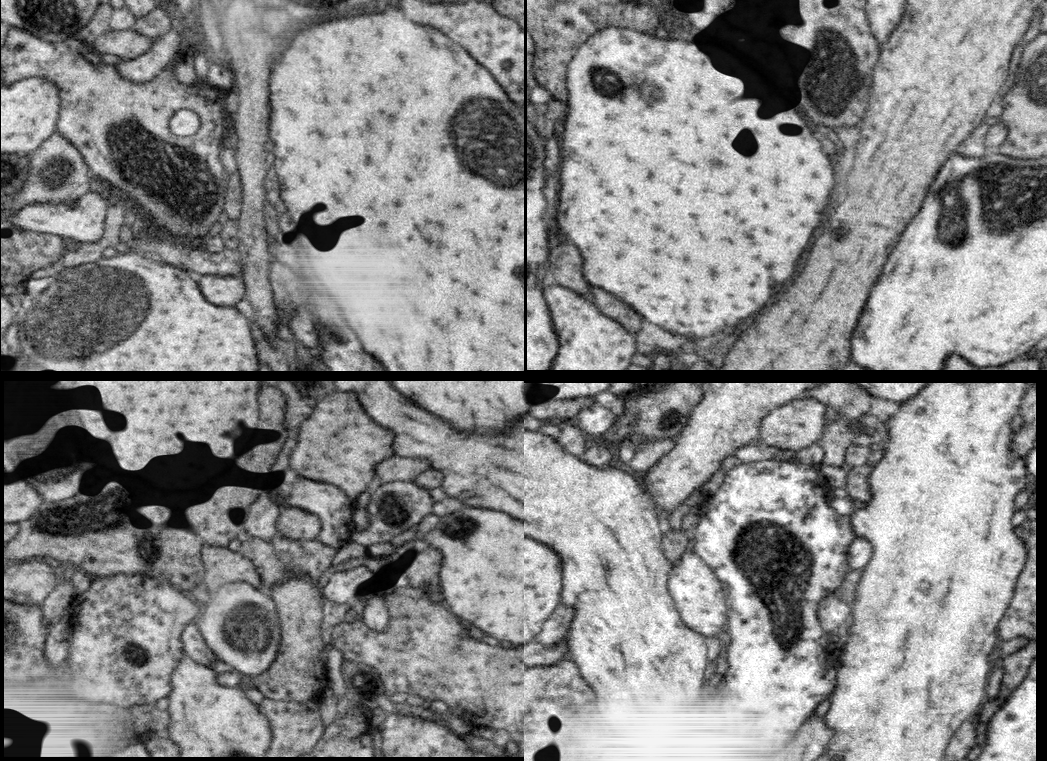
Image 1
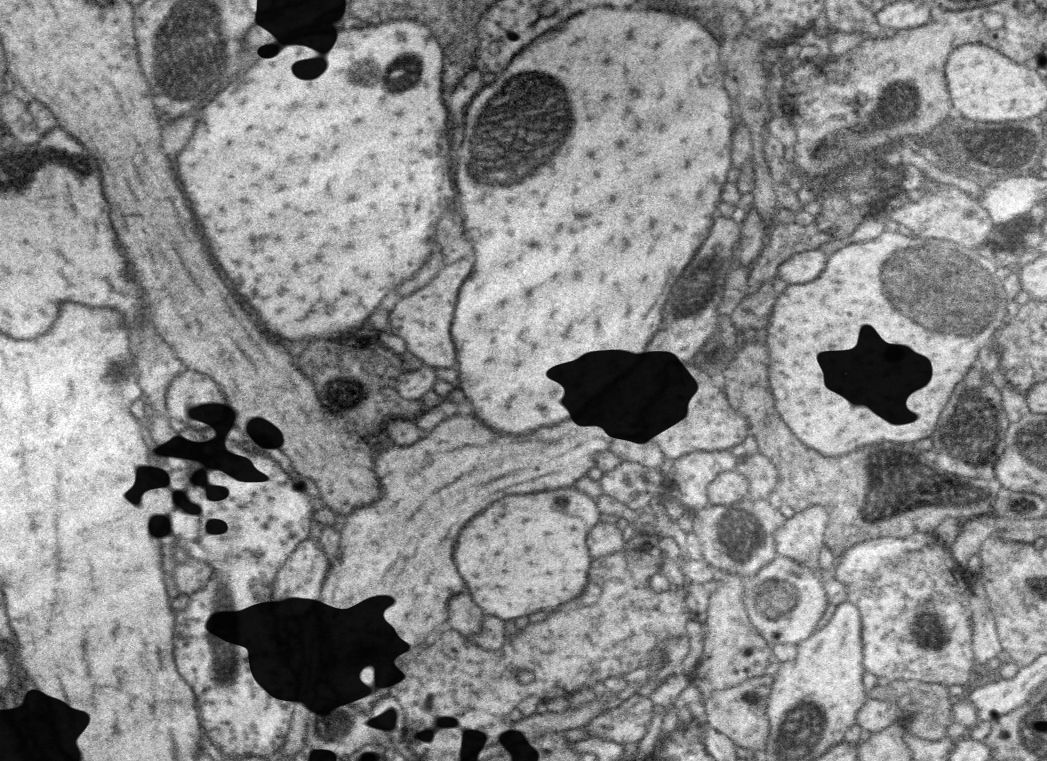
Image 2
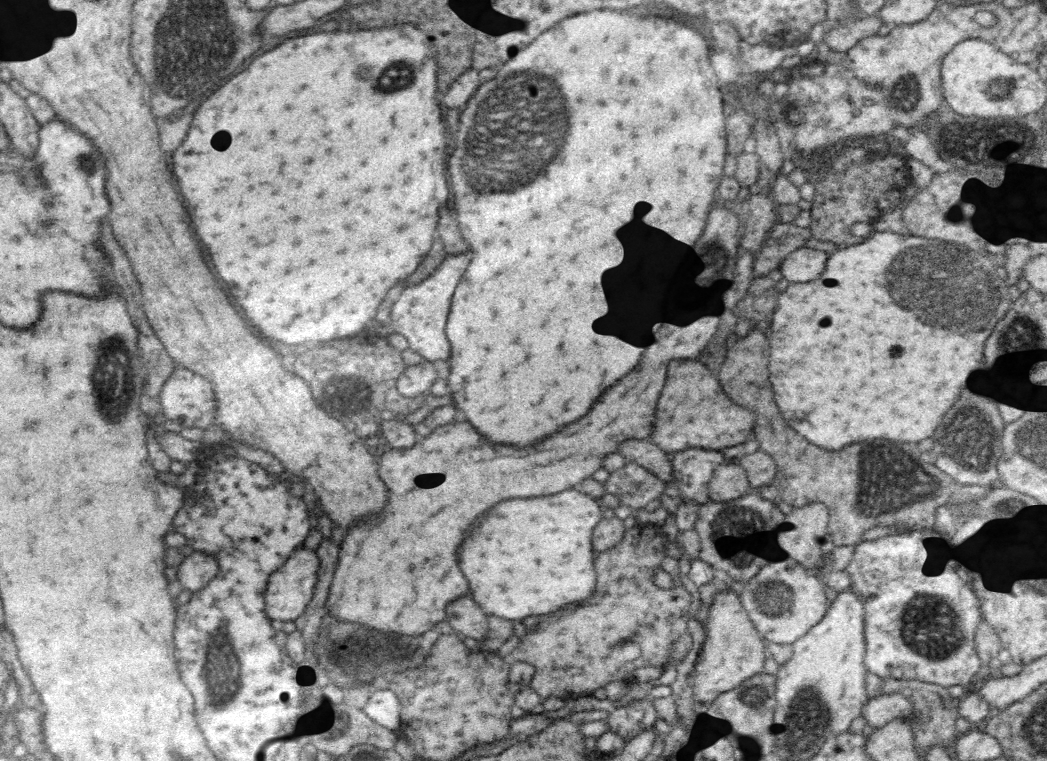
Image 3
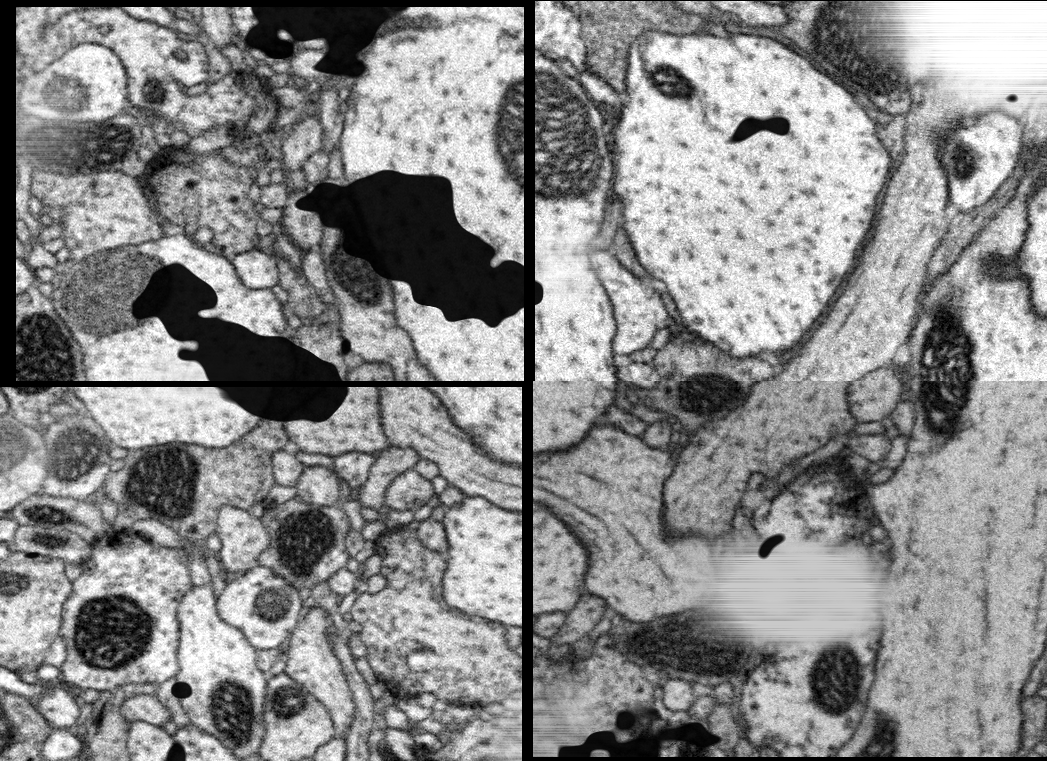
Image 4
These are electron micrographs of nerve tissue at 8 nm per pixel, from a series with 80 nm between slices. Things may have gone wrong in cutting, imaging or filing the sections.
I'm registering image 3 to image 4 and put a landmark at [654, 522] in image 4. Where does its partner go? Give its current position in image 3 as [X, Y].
[401, 527]

